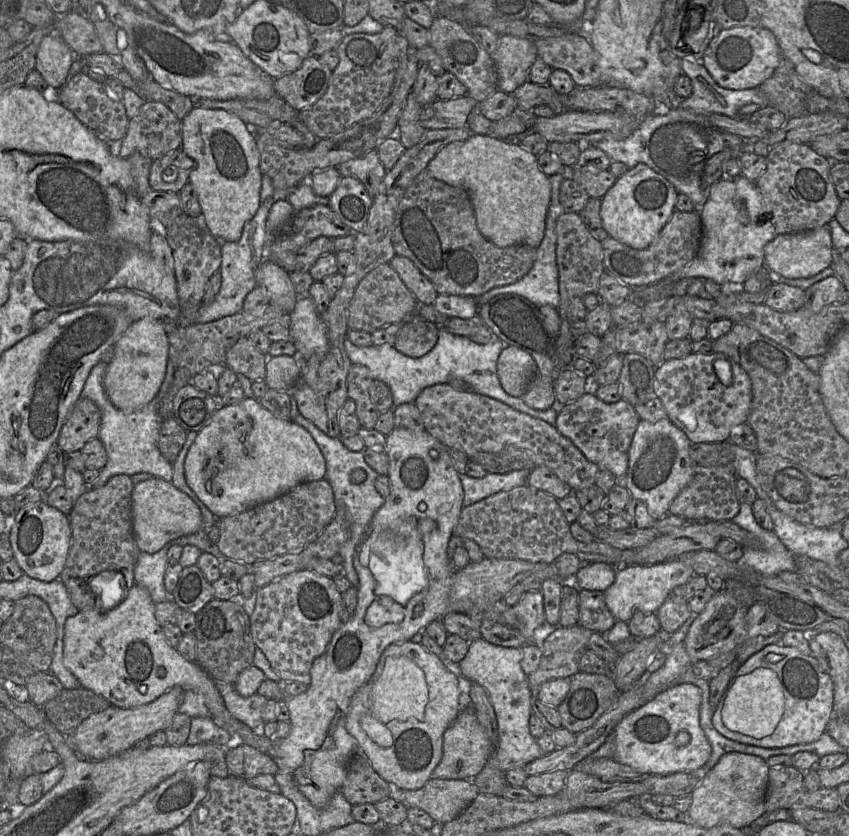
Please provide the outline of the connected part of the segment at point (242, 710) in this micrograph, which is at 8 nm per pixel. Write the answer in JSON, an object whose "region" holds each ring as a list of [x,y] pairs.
{"region":[[[215,681],[215,685],[233,717],[252,730],[261,730],[265,724],[262,712],[268,702],[267,698],[258,693],[250,697],[242,697],[230,683]]]}

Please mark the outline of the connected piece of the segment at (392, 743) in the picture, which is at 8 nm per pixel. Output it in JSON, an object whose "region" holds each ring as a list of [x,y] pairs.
{"region":[[[394,643],[383,651],[372,677],[354,694],[345,727],[383,780],[400,789],[418,790],[432,778],[442,759],[444,732],[463,707],[464,688],[461,677],[453,669],[447,668],[422,643]]]}

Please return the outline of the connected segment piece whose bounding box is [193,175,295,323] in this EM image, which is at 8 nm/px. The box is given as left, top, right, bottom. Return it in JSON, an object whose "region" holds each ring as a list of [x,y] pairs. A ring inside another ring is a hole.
{"region":[[[262,175],[259,208],[254,217],[245,223],[241,238],[236,242],[224,242],[222,245],[222,260],[219,269],[222,277],[220,290],[213,302],[209,305],[201,305],[194,313],[194,323],[208,323],[242,312],[246,296],[257,286],[255,272],[261,262],[266,259],[266,247],[272,237],[266,227],[269,210],[275,202],[287,200],[294,190],[295,188],[274,189],[271,179]]]}

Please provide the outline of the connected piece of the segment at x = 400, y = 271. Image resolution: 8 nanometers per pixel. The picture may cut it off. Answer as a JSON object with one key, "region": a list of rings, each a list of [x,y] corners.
{"region":[[[395,255],[389,262],[419,304],[433,305],[438,295],[431,281],[404,256]]]}

